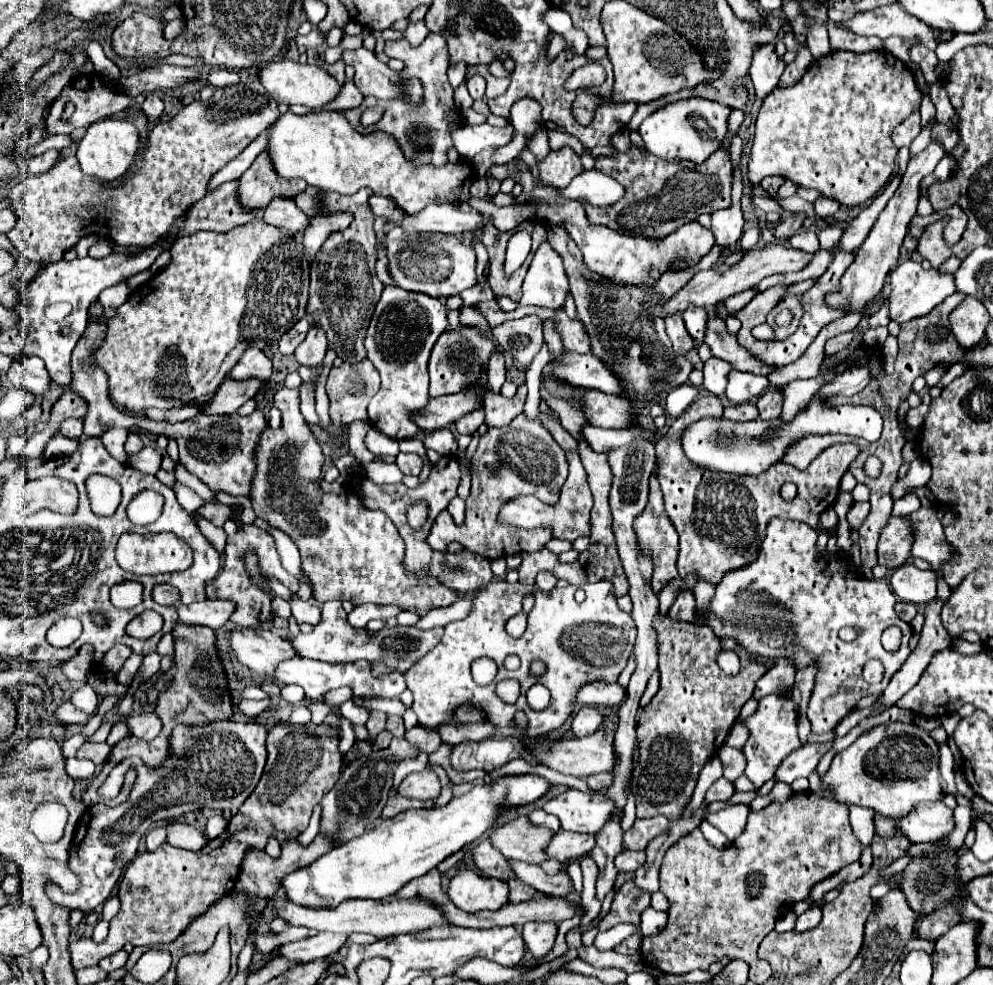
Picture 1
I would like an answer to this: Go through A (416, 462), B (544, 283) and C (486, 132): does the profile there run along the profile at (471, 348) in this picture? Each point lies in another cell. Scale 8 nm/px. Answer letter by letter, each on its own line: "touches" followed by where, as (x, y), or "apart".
A: apart
B: apart
C: apart

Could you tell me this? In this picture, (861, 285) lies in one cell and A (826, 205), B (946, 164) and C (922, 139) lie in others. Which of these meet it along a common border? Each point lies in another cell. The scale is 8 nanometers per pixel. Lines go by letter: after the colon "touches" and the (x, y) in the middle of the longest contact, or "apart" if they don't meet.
A: apart
B: touches (937, 163)
C: touches (922, 150)

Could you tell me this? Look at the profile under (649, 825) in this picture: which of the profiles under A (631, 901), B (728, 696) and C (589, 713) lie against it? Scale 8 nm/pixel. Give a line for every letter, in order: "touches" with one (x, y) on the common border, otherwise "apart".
A: apart
B: touches (660, 832)
C: apart

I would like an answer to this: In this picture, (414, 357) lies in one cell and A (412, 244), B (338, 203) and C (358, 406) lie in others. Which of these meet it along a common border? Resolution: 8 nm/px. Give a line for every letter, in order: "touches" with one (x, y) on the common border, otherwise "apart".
A: touches (419, 292)
B: touches (369, 323)
C: touches (379, 387)

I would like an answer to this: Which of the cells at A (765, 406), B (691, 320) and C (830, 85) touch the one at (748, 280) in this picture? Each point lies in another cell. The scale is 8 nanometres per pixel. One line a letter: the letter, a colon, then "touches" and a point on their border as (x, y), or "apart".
A: apart
B: touches (693, 306)
C: apart

